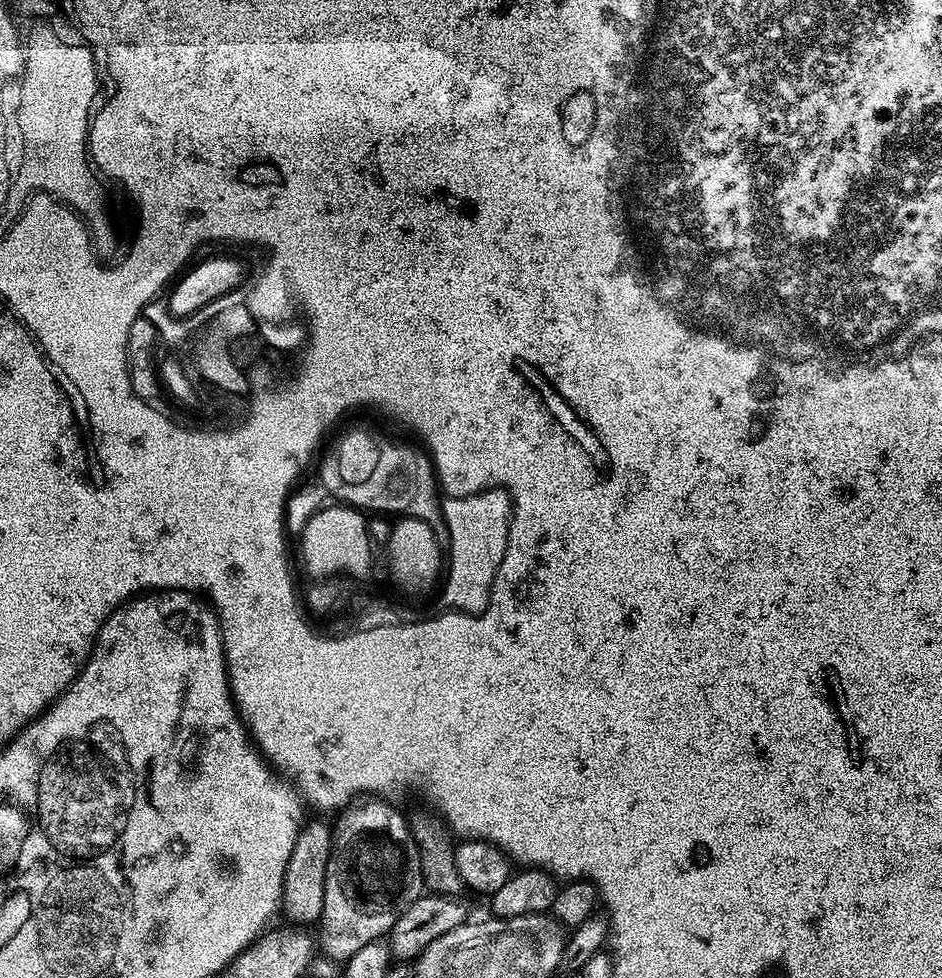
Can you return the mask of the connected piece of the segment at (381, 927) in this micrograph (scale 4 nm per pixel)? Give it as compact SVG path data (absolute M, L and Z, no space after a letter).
M368 798L363 802L353 803L351 806L343 809L335 817L336 824L332 828L332 849L330 856L326 862L326 890L322 898L322 914L318 921L318 929L320 928L320 940L318 936L318 944L324 947L324 952L332 960L340 960L340 962L347 962L352 955L357 954L367 944L375 944L381 938L387 937L388 933L392 931L394 922L398 922L398 918L402 913L413 903L418 897L425 895L426 889L424 887L424 879L422 878L422 862L420 861L420 851L412 837L412 829L409 821L404 820L404 816L398 809L392 808L391 803L385 802L380 798Z

